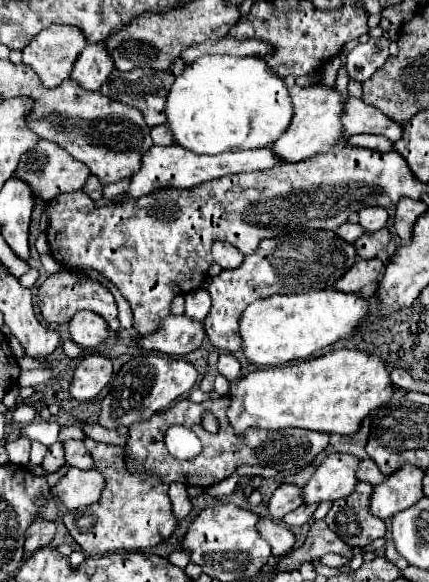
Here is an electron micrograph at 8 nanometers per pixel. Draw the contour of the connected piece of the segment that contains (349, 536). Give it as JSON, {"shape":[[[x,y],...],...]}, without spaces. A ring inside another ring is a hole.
{"shape":[[[358,481],[356,491],[340,501],[334,501],[328,515],[324,517],[326,525],[346,543],[356,547],[366,547],[378,537],[384,537],[386,523],[368,513],[368,499],[372,485]]]}

